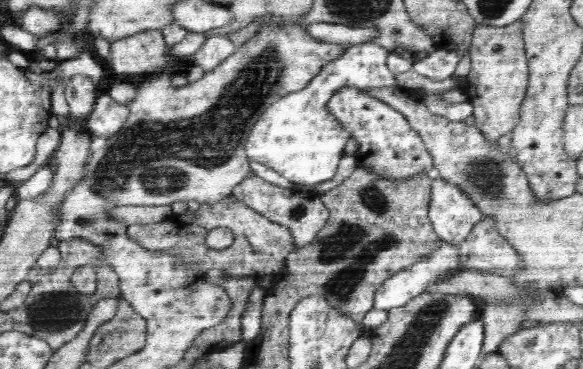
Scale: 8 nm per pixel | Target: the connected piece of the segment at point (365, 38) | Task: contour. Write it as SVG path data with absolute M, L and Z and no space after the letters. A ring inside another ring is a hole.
M312 23L307 25L308 35L325 43L358 44L371 42L381 31L375 27L349 27L337 23Z

